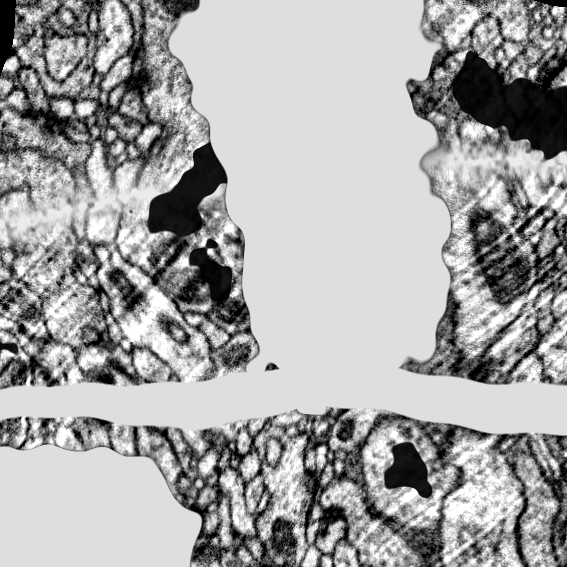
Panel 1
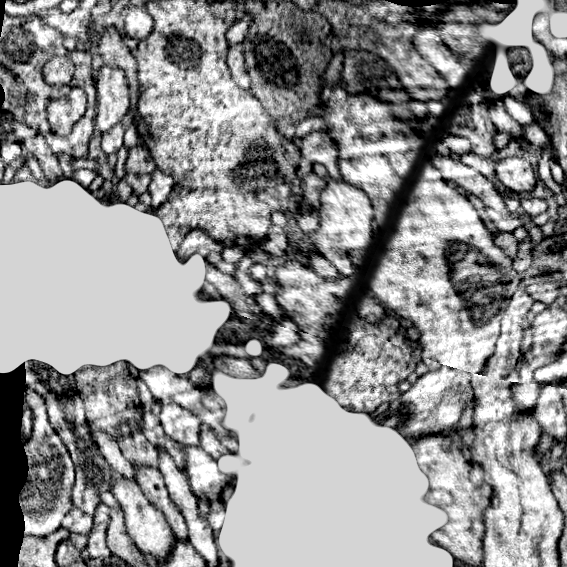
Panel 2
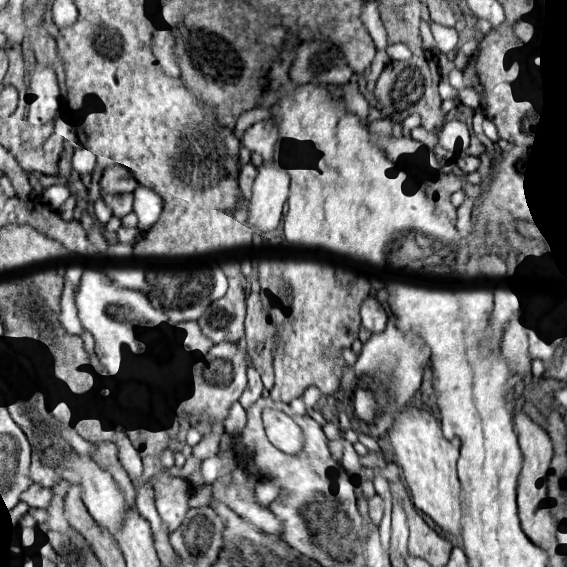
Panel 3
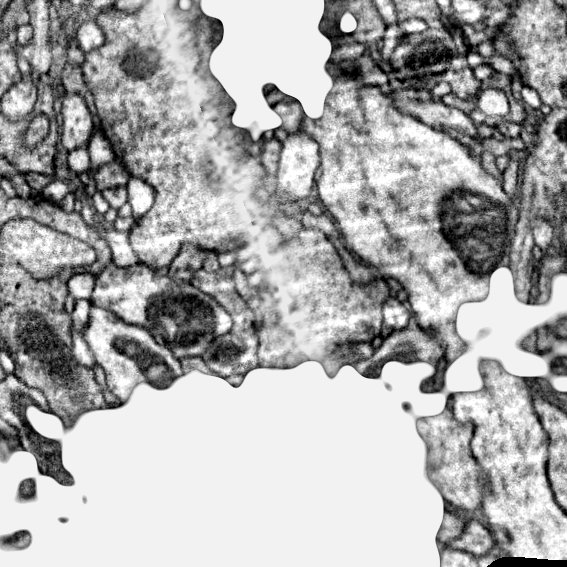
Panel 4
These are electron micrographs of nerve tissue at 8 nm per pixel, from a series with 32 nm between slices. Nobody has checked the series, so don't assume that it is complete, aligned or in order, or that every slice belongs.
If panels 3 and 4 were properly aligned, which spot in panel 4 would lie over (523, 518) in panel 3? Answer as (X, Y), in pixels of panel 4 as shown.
(555, 491)

